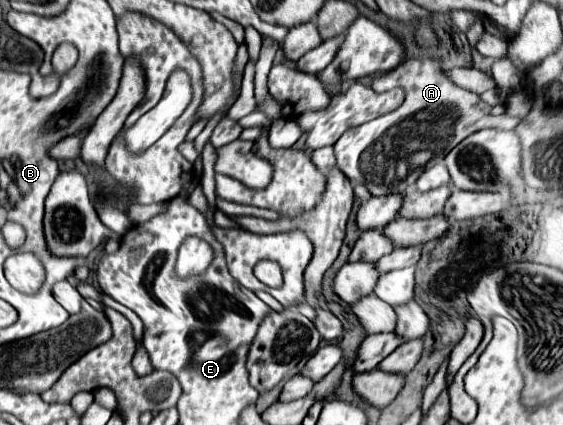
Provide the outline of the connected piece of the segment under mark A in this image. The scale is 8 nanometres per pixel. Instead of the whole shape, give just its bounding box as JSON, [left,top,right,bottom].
[334,58,520,196]

